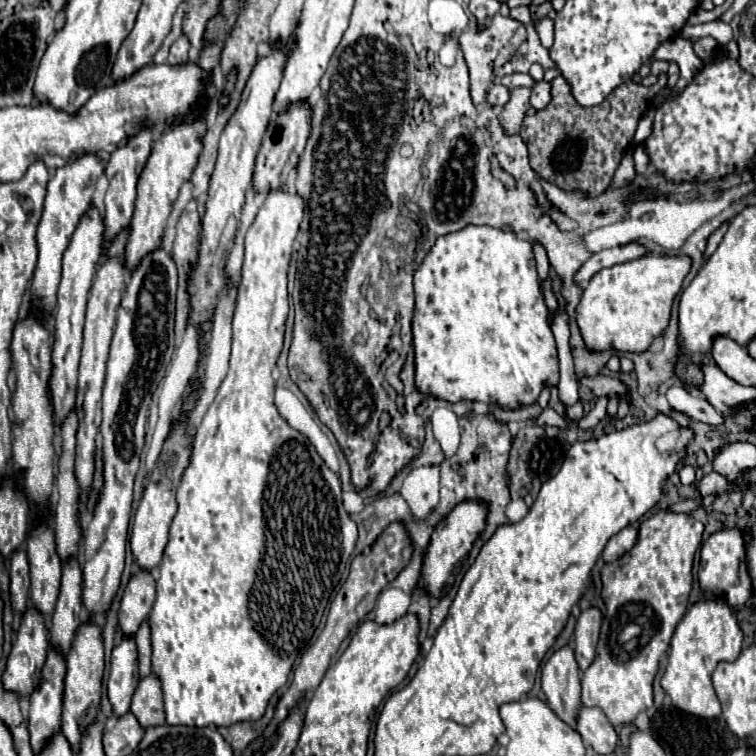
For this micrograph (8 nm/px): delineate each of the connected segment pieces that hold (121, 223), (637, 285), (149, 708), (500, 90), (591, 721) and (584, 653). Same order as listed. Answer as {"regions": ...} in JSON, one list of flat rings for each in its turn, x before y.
{"regions":[[[142,127,138,133,134,133,128,143,120,149,116,149,114,153,110,153,108,165,106,165,106,177,110,181,104,203,106,203,106,213,104,213,104,225,106,225,106,239,104,245,110,243,110,239,122,231,122,227,130,225,132,219,132,211,134,211,134,195,136,195,136,181,138,175,150,155,150,145,152,145,152,129,150,127]],[[652,255,642,257,634,261,626,261,622,265,614,265,610,269,598,271,588,285,584,287,584,293,580,297,580,303,576,307,576,323,580,329,580,335,584,339,584,345,592,353,602,353,608,349,614,351,646,351,654,337,662,335,662,331,668,325,670,309,676,293,682,287,682,281,686,273,690,271,690,259,684,255]],[[148,675,146,679,140,679,138,689,132,697,132,715,138,719,142,729,160,727,164,723,164,699,158,679,154,675]],[[494,83,488,89,488,103,490,105,506,105,510,99,510,89,504,87,502,83]],[[582,707,578,715,578,733,584,743,600,755,612,755,616,751,618,735,598,707]],[[590,607,582,611,574,631,574,653,580,669,586,669,596,655,596,643,602,625,602,611,598,607]]]}

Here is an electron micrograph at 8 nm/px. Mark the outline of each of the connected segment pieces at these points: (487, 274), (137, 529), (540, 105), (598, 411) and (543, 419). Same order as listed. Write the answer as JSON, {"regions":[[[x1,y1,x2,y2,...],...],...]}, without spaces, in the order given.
{"regions":[[[470,225,440,237,430,255,414,273,414,353,416,383,422,393,444,401,462,399,498,403,506,409,530,405,544,385,558,381,556,341,550,331,550,311,540,293,534,249,530,241,518,239,514,231]],[[176,427,176,431,164,441,162,453,152,471,152,479,150,479,148,487,144,489,144,497,136,509,136,517,134,517,134,525,132,525,132,533,130,533,132,555,138,563,138,567,144,571,152,571,162,561,162,553,168,543,168,529,170,529,172,517,176,515,174,493,176,493,180,477,188,465,188,459,190,459,190,439,188,439,184,427]],[[538,81,534,87,532,87,532,97,530,97,530,105,538,111,538,109,544,109,548,103,550,103,550,83,546,81]],[[603,396,597,399,594,408,589,411,586,417,577,422,574,421,575,427,580,429,594,428,601,420,603,420,607,413,607,405,609,398]],[[546,407,538,417,536,417,536,423,540,423,540,425,556,425,556,427,566,427,566,429,570,429,572,427,572,421,566,421,566,419,562,419,552,407]]]}

